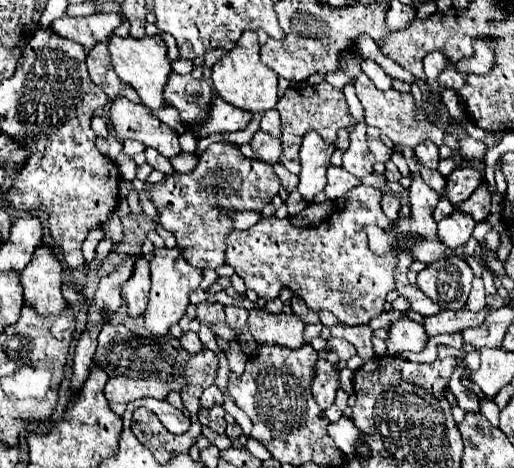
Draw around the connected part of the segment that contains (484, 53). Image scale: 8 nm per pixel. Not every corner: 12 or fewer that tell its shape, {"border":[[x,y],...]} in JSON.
{"border":[[475,39],[475,55],[457,63],[461,73],[491,71],[493,43]]}

